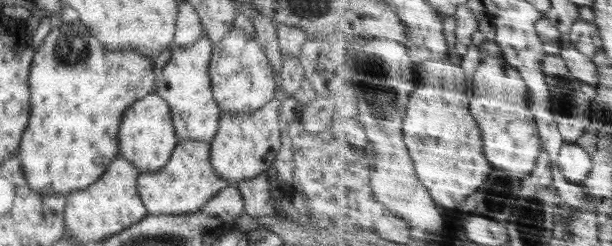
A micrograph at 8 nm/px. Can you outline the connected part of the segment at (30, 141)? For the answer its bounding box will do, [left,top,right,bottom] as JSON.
[16,21,156,195]

